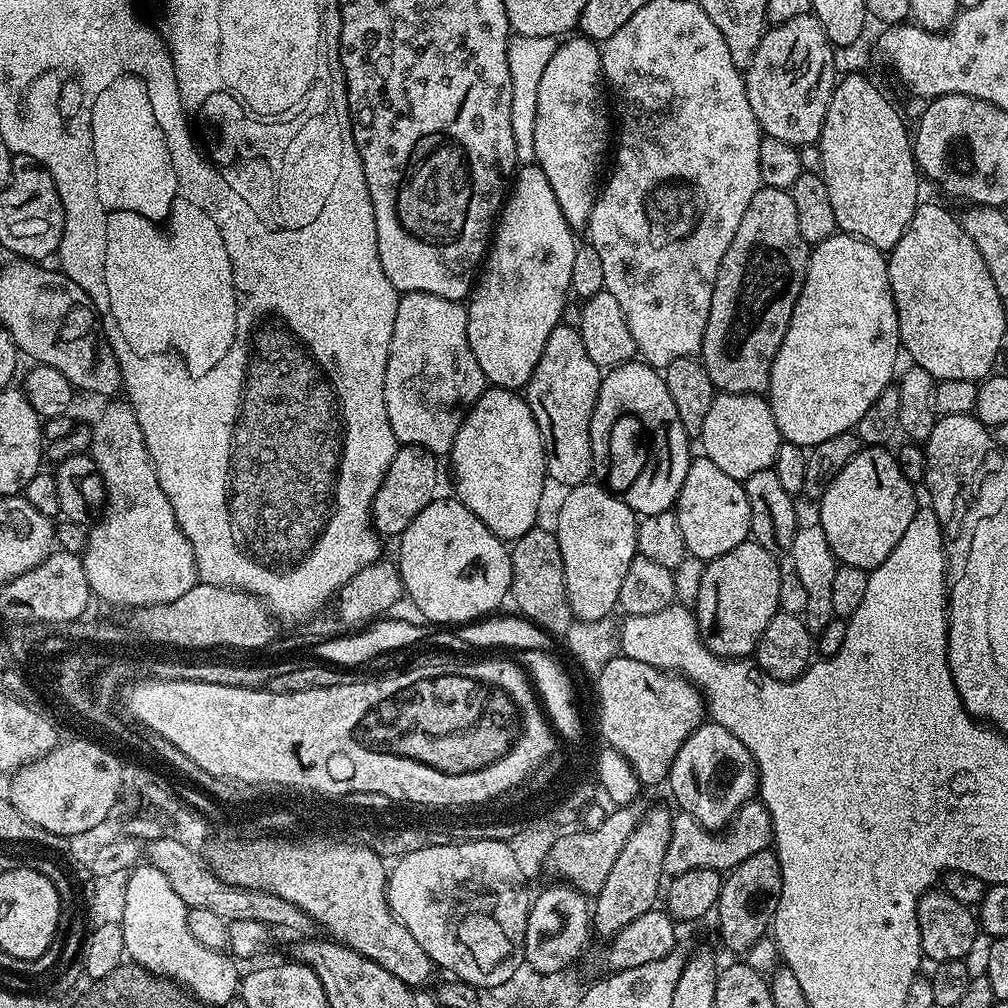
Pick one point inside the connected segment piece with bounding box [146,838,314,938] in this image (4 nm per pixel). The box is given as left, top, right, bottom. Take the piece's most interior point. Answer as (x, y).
(195, 881)

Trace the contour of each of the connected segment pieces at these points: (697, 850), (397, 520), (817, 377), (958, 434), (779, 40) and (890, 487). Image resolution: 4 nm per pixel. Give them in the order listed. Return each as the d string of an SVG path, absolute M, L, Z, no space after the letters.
M751 799L742 807L725 829L713 832L704 828L692 815L677 813L672 820L670 843L663 859L665 875L676 877L696 869L729 872L751 855L767 851L772 845L773 822L769 811Z
M409 444L397 447L394 462L390 462L372 503L372 527L381 537L399 538L406 526L410 526L410 522L414 522L420 511L434 499L435 492L432 491L436 488L436 464L437 457L425 448Z
M847 234L831 236L815 245L808 258L802 294L798 294L790 326L786 326L786 338L782 338L770 370L766 399L781 437L807 450L826 442L826 438L834 438L834 434L853 431L874 400L893 383L898 372L896 355L901 352L885 253L870 242Z
M975 415L940 416L930 438L923 445L926 470L923 483L928 484L932 495L930 507L936 512L938 522L944 526L960 516L960 496L963 488L969 485L971 472L982 462L988 452L993 433Z
M811 14L790 18L790 22L777 24L765 31L762 42L758 42L758 50L754 50L754 58L743 73L750 110L754 110L754 118L758 118L764 136L773 136L797 146L819 141L826 110L832 101L832 91L838 83L835 54L834 45L826 38L826 30L822 30L822 22L818 22L818 18Z
M861 447L850 462L842 469L842 474L830 482L826 494L818 501L820 517L818 523L826 534L826 542L830 542L830 550L840 564L858 566L863 572L869 573L873 568L882 566L886 558L890 558L890 550L902 542L902 534L906 534L906 526L914 519L918 507L913 481L902 474L895 455L887 447Z

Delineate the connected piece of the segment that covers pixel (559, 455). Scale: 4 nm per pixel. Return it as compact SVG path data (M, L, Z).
M567 322L557 324L550 338L546 338L546 346L542 346L542 358L538 358L538 366L534 366L534 374L526 385L526 399L534 414L534 422L538 422L538 430L542 434L544 466L549 481L557 480L563 486L575 486L585 483L593 475L590 422L601 379L602 370L590 359L590 354L586 354L579 327L572 325L571 328Z

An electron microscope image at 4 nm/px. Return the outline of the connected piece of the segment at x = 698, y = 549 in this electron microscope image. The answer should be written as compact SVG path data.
M703 454L697 455L686 470L686 482L682 482L682 490L676 499L674 511L678 518L678 526L682 526L682 538L687 555L697 556L706 562L734 550L734 546L749 539L752 530L750 502L746 498L743 483L730 478L730 474L726 474L719 466L714 466L714 462L710 462Z

